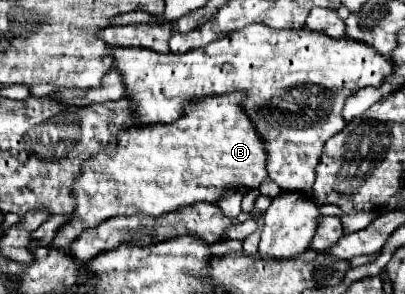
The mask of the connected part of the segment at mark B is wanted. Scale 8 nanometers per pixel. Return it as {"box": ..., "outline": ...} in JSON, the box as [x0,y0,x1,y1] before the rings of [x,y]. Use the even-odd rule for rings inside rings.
{"box":[51,92,267,248],"outline":[[[227,92],[221,96],[205,96],[201,100],[191,100],[179,120],[171,124],[153,124],[153,126],[133,126],[117,134],[117,152],[97,152],[81,164],[81,172],[75,176],[71,186],[71,194],[75,198],[75,210],[71,212],[71,220],[65,222],[55,238],[51,240],[51,248],[69,248],[69,244],[87,229],[99,226],[107,218],[119,214],[149,214],[163,216],[167,212],[175,212],[177,208],[195,204],[195,202],[219,202],[225,194],[235,192],[235,186],[245,184],[249,188],[257,188],[261,180],[267,178],[267,156],[263,150],[263,142],[253,130],[249,116],[241,110],[241,100],[245,96],[241,92]]]}

